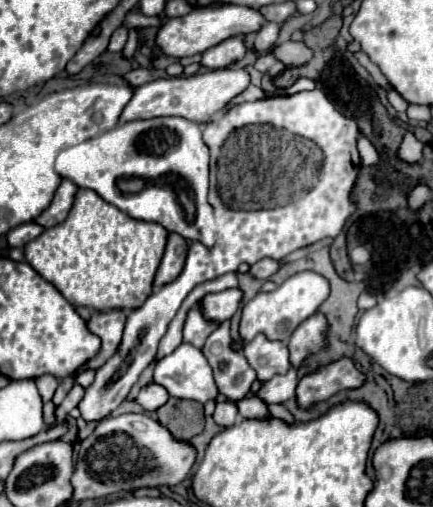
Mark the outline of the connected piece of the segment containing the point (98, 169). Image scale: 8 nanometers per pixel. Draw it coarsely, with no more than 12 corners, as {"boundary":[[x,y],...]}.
{"boundary":[[191,120],[125,122],[55,172],[135,220],[213,246]]}

